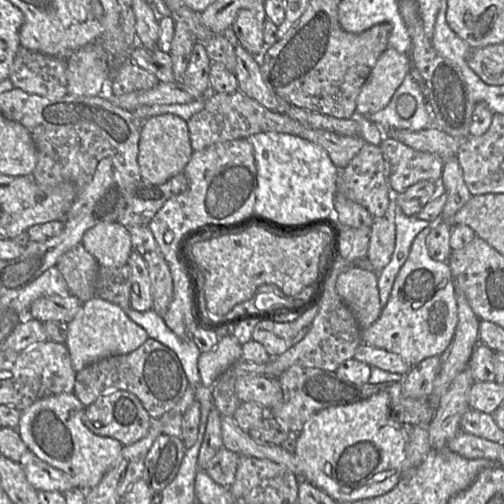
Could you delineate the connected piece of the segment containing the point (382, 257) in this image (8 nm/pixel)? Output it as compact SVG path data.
M391 215L374 219L366 259L375 273L380 273L389 263L395 245L395 223Z

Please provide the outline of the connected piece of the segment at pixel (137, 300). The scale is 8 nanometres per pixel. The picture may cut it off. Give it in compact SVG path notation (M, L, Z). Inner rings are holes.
M133 250L127 265L130 268L130 306L141 312L153 309L151 280L145 260Z

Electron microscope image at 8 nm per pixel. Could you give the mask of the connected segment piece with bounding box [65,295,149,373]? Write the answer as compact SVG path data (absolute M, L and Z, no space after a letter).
M94 296L82 303L74 319L68 323L65 345L77 373L86 366L108 356L125 355L139 348L149 338L147 332L118 305Z

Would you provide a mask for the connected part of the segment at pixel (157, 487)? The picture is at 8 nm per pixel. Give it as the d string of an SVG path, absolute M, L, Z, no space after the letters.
M159 435L144 460L142 478L155 495L159 495L176 477L186 453L183 441Z

